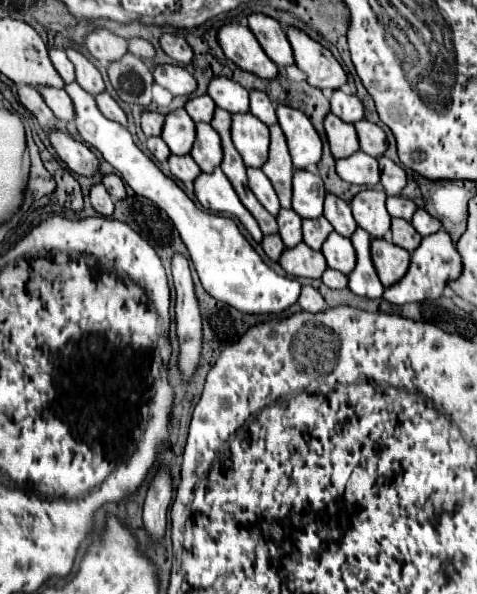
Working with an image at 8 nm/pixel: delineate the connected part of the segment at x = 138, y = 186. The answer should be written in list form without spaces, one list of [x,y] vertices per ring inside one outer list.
[[[77,83],[65,85],[67,95],[73,101],[75,107],[75,125],[81,135],[81,139],[89,145],[93,145],[105,161],[113,165],[113,169],[121,175],[121,179],[141,197],[151,199],[157,203],[169,219],[175,223],[183,243],[187,245],[189,257],[195,265],[195,271],[201,279],[203,289],[215,297],[217,301],[223,301],[243,313],[263,315],[263,313],[281,313],[283,309],[297,303],[301,283],[291,277],[277,275],[271,267],[263,263],[259,253],[249,245],[249,241],[239,231],[237,223],[229,217],[205,213],[199,209],[185,193],[183,189],[167,177],[135,143],[131,133],[119,125],[117,121],[111,121],[103,117],[103,113],[97,109],[95,99],[81,89]]]

